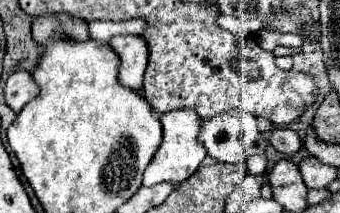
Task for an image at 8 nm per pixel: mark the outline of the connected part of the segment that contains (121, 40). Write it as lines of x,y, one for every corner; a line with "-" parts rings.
119,35
111,39
111,47
119,57
119,83
133,91
141,91
149,49
139,35

